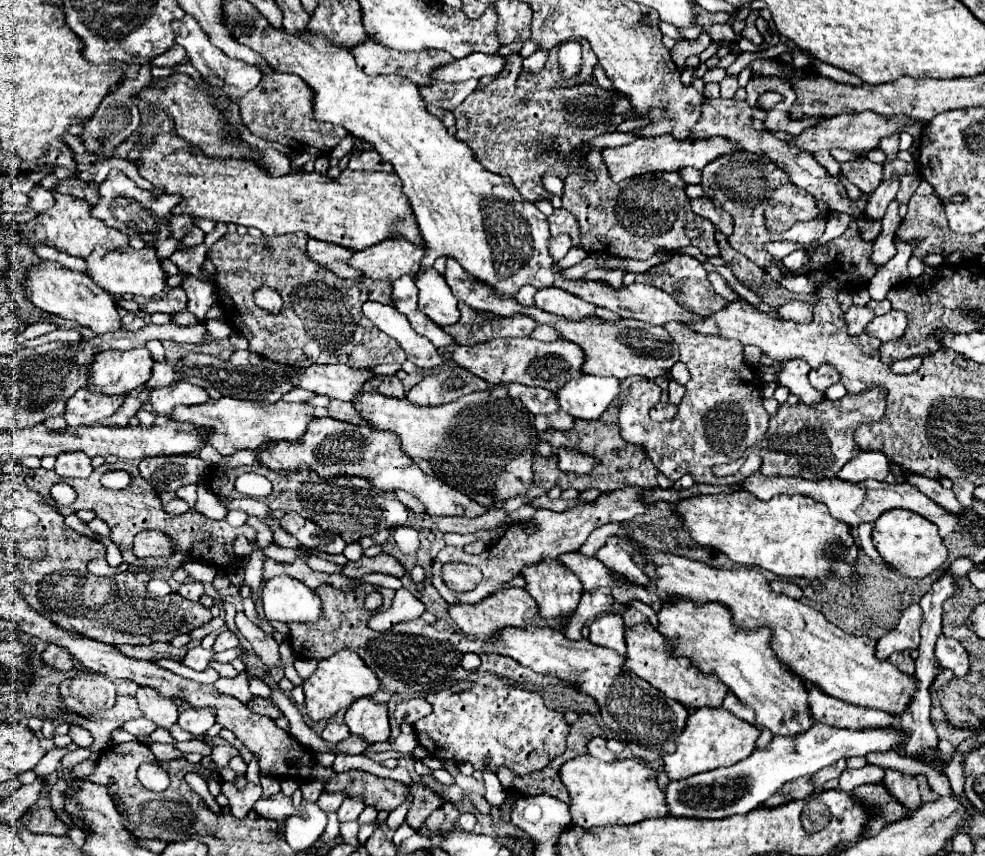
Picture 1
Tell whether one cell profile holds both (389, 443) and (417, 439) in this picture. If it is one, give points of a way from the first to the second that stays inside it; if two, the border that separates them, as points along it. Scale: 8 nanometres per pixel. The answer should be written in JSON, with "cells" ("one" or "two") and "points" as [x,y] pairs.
{"cells":"two","points":[[370,424],[381,431],[390,431],[397,434],[400,437],[403,451],[409,457],[412,457],[414,462],[420,467]]}

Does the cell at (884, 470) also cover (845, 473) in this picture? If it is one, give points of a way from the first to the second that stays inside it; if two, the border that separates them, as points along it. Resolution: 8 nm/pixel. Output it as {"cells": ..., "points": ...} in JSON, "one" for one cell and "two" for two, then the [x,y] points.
{"cells":"one","points":[[865,467]]}

